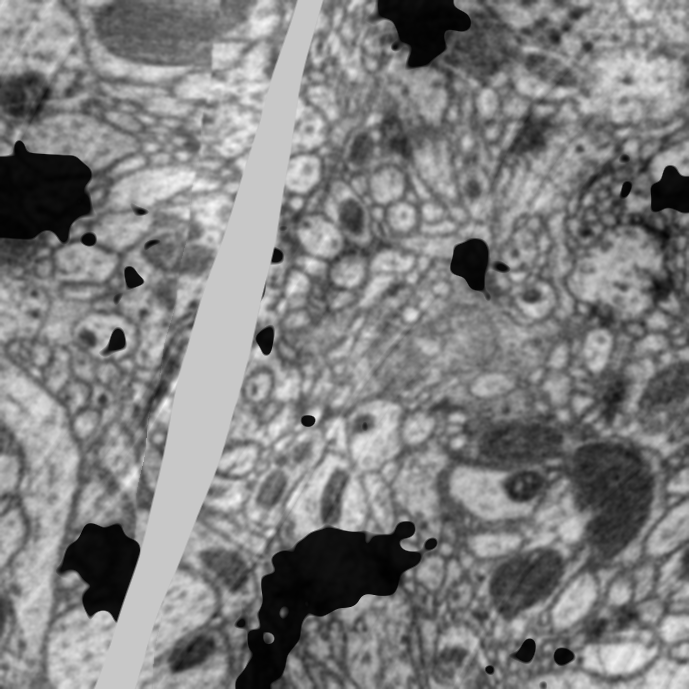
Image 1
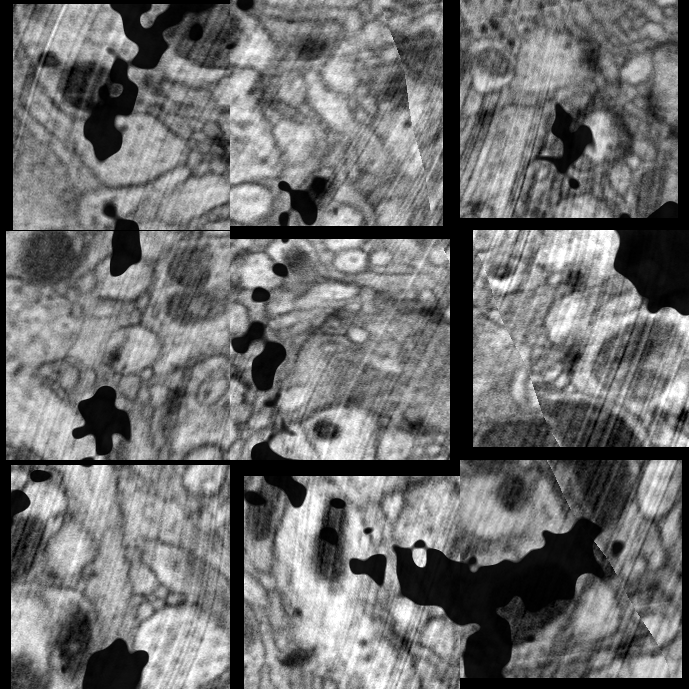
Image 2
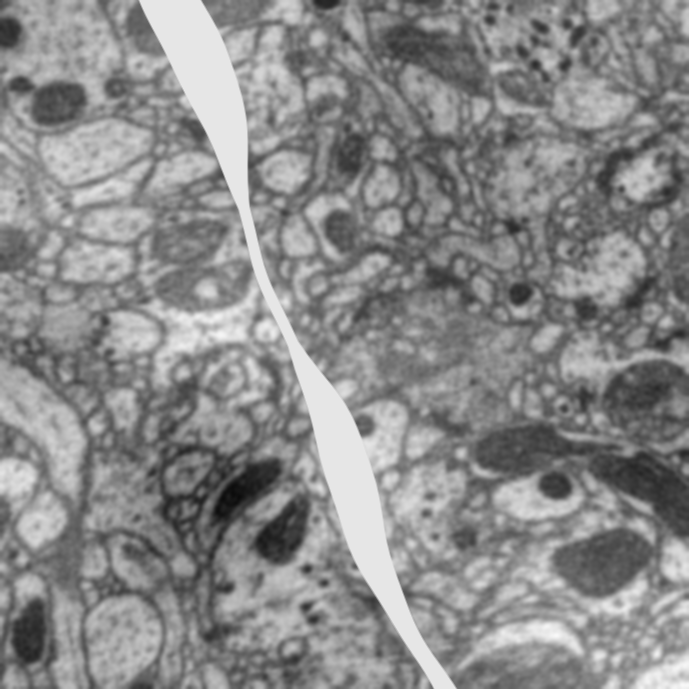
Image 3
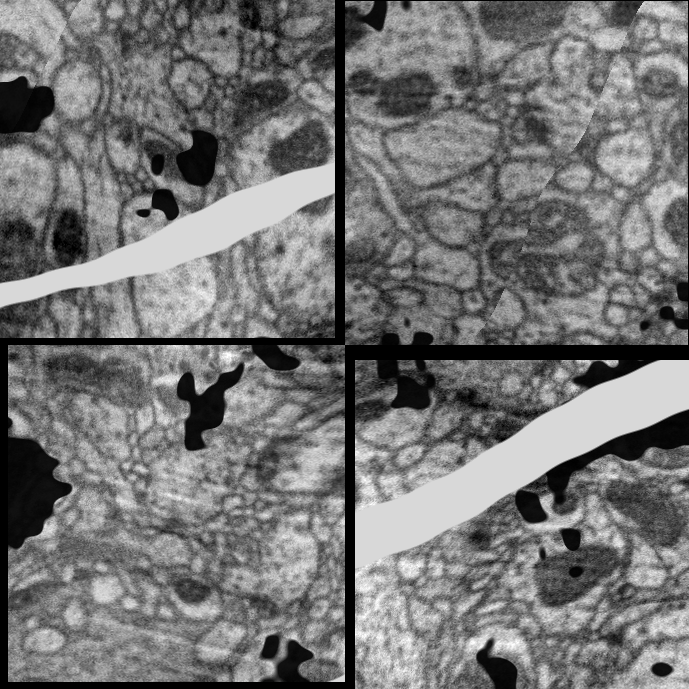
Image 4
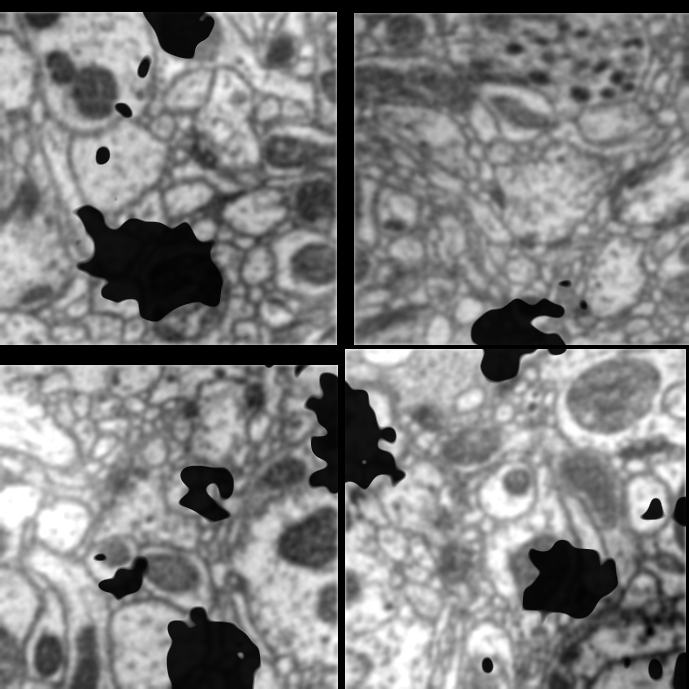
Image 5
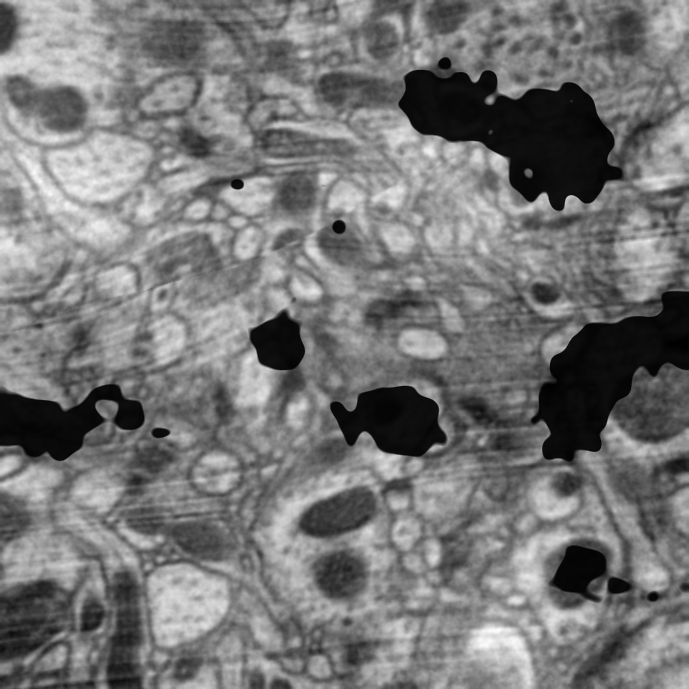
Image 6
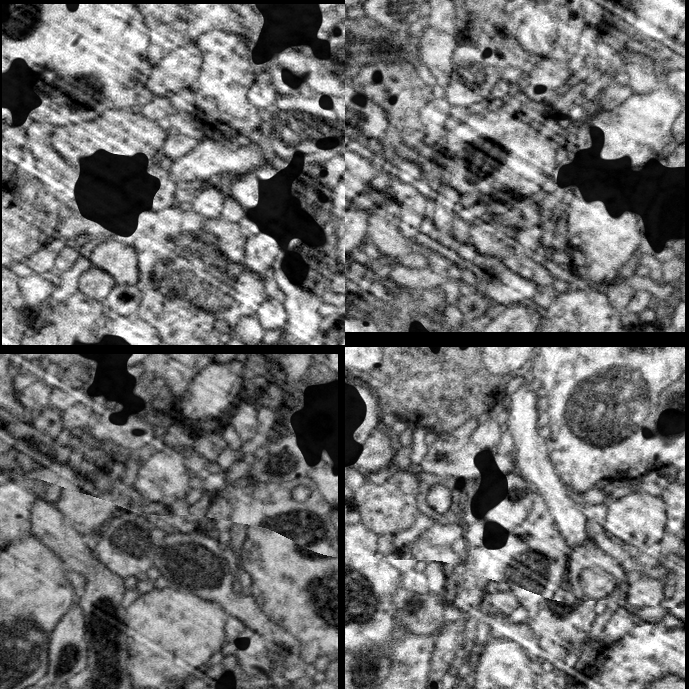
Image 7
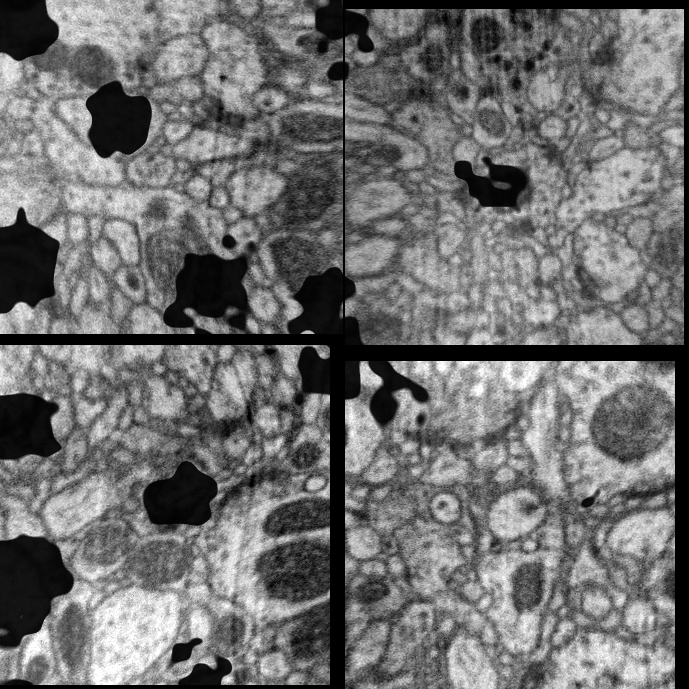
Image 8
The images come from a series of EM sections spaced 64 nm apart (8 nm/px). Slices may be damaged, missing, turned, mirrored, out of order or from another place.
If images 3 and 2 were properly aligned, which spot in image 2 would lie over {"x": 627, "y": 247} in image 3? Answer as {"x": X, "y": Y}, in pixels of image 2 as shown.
{"x": 595, "y": 206}

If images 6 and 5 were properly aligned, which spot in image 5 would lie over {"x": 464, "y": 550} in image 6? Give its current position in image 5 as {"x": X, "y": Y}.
{"x": 450, "y": 555}

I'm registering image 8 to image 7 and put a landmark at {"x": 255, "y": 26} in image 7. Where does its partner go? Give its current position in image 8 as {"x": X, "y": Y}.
{"x": 268, "y": 30}

